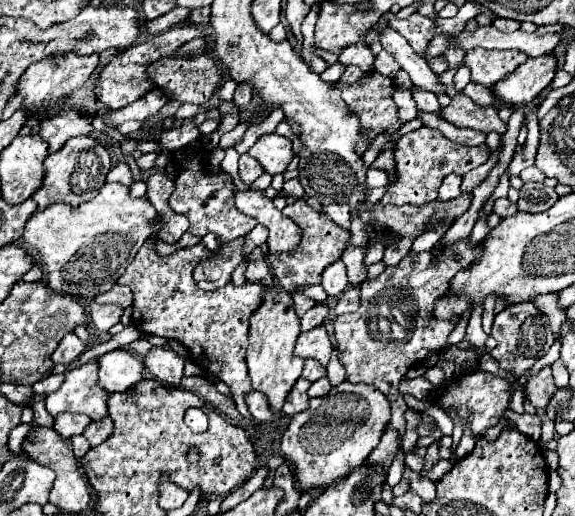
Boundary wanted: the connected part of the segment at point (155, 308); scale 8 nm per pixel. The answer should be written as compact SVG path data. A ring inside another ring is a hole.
M151 236L127 266L125 274L117 280L119 284L127 284L133 292L133 326L141 334L179 340L199 368L217 376L231 388L233 402L241 416L251 422L253 428L259 428L261 424L253 420L245 402L245 396L251 390L245 350L249 316L259 308L265 288L261 284L245 284L239 288L227 284L213 292L205 292L193 282L193 268L211 256L211 252L203 244L195 244L191 248L179 248L169 256L161 256L155 252L155 242L157 238Z

